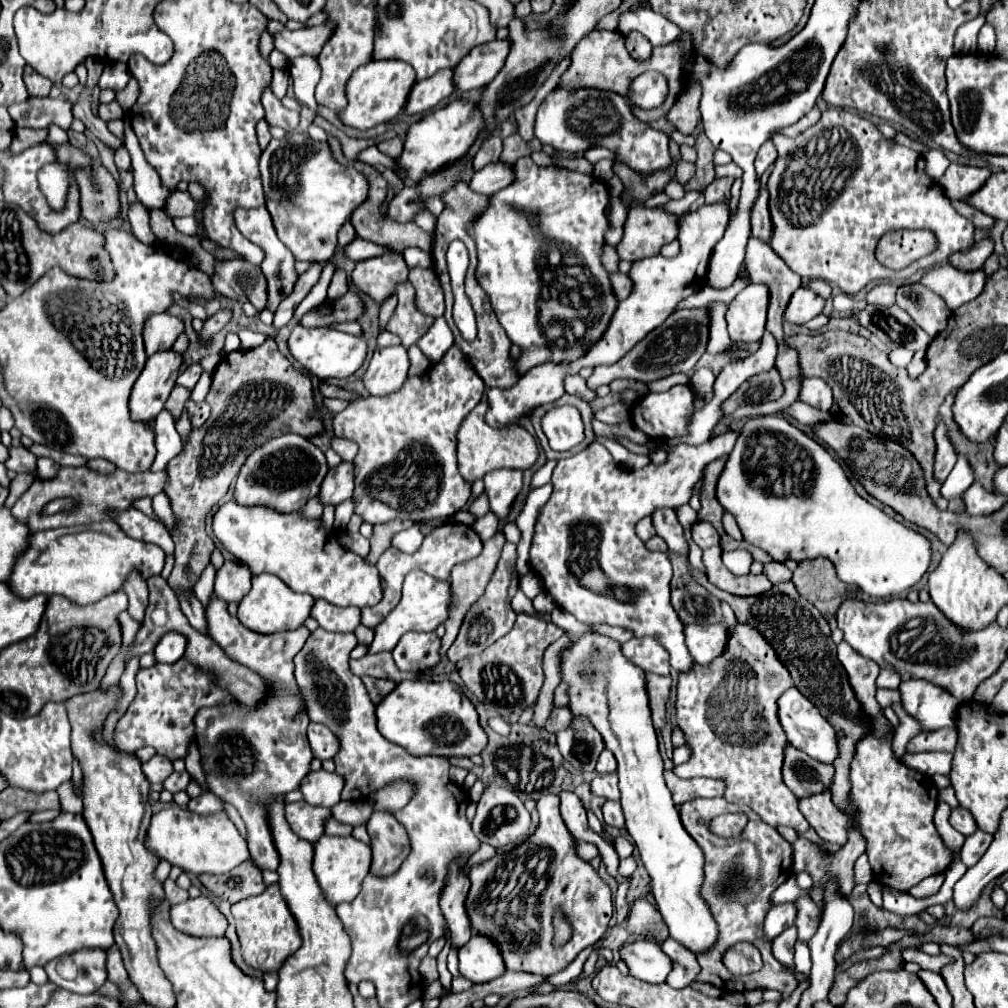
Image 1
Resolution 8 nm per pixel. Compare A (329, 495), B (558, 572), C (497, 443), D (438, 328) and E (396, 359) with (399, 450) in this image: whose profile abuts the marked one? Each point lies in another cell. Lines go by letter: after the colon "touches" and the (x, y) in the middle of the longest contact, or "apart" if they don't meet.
A: touches (353, 479)
B: apart
C: touches (455, 446)
D: touches (442, 355)
E: touches (391, 392)

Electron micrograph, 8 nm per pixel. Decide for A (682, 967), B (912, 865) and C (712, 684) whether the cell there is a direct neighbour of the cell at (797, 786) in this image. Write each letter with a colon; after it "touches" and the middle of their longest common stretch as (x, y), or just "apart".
A: apart
B: touches (814, 794)
C: touches (781, 774)

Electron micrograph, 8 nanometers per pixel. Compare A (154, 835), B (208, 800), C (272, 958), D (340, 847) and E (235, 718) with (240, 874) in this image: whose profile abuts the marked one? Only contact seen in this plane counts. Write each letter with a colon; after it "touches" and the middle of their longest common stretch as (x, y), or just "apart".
A: touches (225, 872)
B: apart
C: touches (250, 896)
D: apart
E: touches (255, 864)

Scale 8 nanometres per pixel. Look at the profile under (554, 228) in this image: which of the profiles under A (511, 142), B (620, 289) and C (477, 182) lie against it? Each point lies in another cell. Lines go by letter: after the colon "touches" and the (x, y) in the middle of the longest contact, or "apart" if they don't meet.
A: touches (519, 158)
B: touches (612, 289)
C: touches (507, 184)

